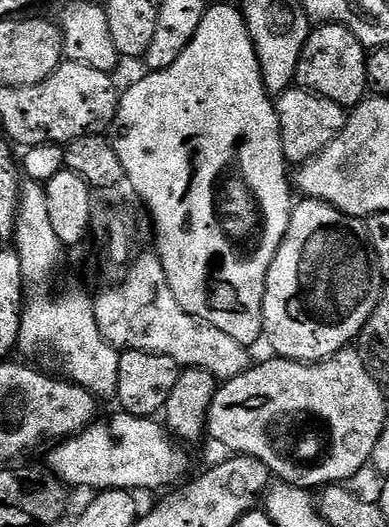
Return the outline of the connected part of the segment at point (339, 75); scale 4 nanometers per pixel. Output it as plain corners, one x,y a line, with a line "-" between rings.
322,23
311,32
304,43
304,51
300,55
300,63
296,67
294,80
297,88
306,89
309,93
320,95
324,99
332,99
332,103
343,107
353,107
367,100
366,87
366,54
365,45
352,35
352,31
344,25

